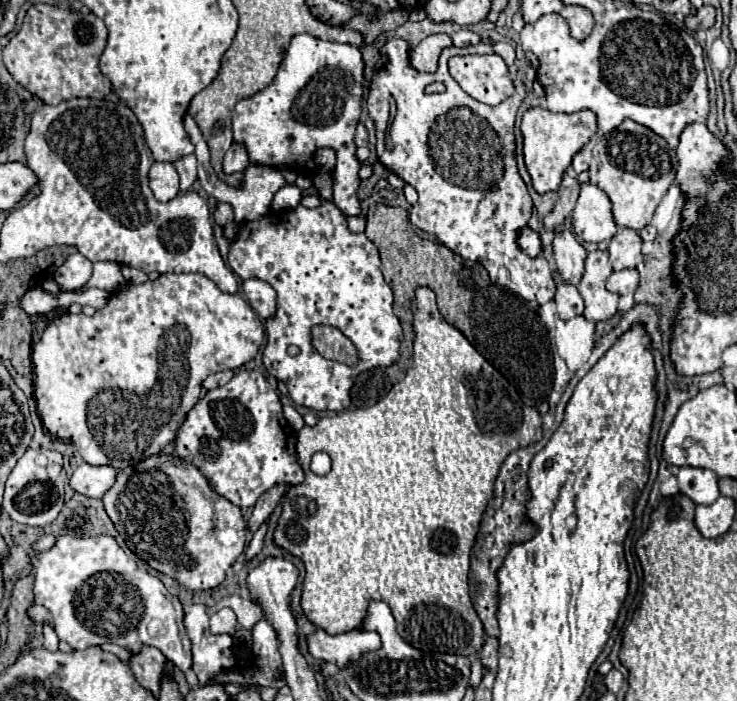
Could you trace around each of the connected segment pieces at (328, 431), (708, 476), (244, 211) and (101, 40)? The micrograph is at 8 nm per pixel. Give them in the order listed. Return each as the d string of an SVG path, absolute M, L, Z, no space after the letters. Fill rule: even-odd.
M417 288L417 310L413 320L413 332L415 332L415 352L413 352L413 368L407 372L407 376L397 382L391 392L379 400L371 408L349 408L333 416L323 416L319 422L311 428L305 426L297 436L297 460L305 472L305 480L297 486L291 486L285 494L283 502L283 514L279 518L277 530L275 530L275 542L291 552L293 556L301 558L307 576L303 582L303 598L301 606L305 616L319 628L323 628L327 634L343 634L357 626L361 626L363 618L367 616L367 606L371 600L383 600L389 604L399 636L419 650L437 650L443 654L461 654L471 656L481 650L483 646L483 624L471 604L469 598L469 558L471 548L475 544L475 538L479 534L481 516L487 508L487 502L493 498L493 484L499 474L499 468L503 460L517 448L525 448L531 442L539 442L543 438L541 434L541 416L533 406L525 406L517 390L507 382L501 372L497 372L471 344L469 340L451 324L443 320L443 316L437 310L435 294L429 288ZM315 452L325 452L331 458L331 472L325 476L317 476L309 470L311 456Z
M681 466L677 470L677 480L679 480L681 492L687 494L695 504L709 506L719 498L717 474L713 470Z
M187 114L185 120L183 120L183 124L185 124L185 130L187 130L187 134L189 134L189 140L195 144L197 174L199 174L201 188L203 188L209 196L217 198L219 202L227 202L227 204L231 204L233 210L235 210L235 220L237 220L237 222L251 222L251 220L255 220L255 218L263 218L263 216L267 214L269 206L271 206L271 200L273 200L275 192L277 192L279 188L285 186L285 180L283 180L281 172L275 170L273 166L249 166L249 168L245 170L243 186L241 186L239 190L235 190L235 188L227 186L225 182L221 182L221 180L215 176L215 172L213 172L213 168L211 168L211 164L209 164L209 148L207 148L205 140L203 140L201 130L197 128L195 120Z
M35 4L27 10L21 30L3 50L3 60L11 76L45 104L59 104L71 98L103 100L111 92L111 82L99 70L99 58L107 46L107 28L89 10L63 10Z

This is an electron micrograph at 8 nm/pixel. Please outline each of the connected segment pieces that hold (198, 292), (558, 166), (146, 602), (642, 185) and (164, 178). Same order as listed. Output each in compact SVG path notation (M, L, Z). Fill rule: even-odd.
M163 274L157 280L147 280L143 284L127 284L125 290L119 290L115 294L111 294L107 306L103 310L97 310L93 316L85 316L85 314L63 314L61 318L53 320L41 340L33 346L33 372L35 372L35 380L33 380L33 388L35 388L35 400L37 400L37 412L45 424L45 428L49 430L51 436L73 442L75 448L79 450L81 458L87 464L93 466L113 466L117 470L123 470L127 466L137 466L139 462L147 460L149 456L159 454L177 434L179 426L183 424L187 412L197 404L199 400L199 390L201 390L201 382L213 374L213 372L221 372L221 370L235 370L239 366L243 366L245 362L253 360L255 354L261 348L263 342L263 334L265 328L259 320L259 316L251 310L251 306L237 294L225 294L221 292L209 278L205 278L203 274ZM159 368L165 368L165 396L157 398L153 396L151 388L157 382L159 376Z
M529 108L523 114L521 132L523 132L523 152L525 164L531 174L533 186L539 194L555 192L561 186L565 170L571 166L571 158L589 142L597 130L597 118L591 110L579 110L575 114L555 114L547 108Z
M59 536L57 544L49 552L33 556L35 572L35 604L49 608L55 632L59 640L65 640L75 650L85 650L105 642L119 644L129 652L139 652L143 644L159 648L167 660L187 672L192 667L191 643L183 623L184 611L179 599L169 593L163 582L149 572L141 570L127 554L119 548L113 536L97 538L71 538Z
M625 120L611 134L605 134L593 148L597 164L597 186L609 196L613 204L613 218L617 226L641 230L651 224L653 212L663 200L667 188L675 180L675 164L671 148L647 126Z
M155 162L149 170L149 188L159 202L169 202L179 194L179 174L169 162Z

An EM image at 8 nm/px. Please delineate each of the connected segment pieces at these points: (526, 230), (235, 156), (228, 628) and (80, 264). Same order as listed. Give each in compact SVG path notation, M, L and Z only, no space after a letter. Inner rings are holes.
M523 226L523 230L519 230L519 248L531 256L531 258L537 258L543 250L541 246L541 240L539 240L539 234L533 232L529 226Z
M233 142L231 148L227 150L225 154L225 160L223 160L223 172L225 174L233 174L233 172L241 172L249 166L249 158L247 158L247 150L243 144L239 142Z
M221 608L221 610L217 610L217 612L211 616L211 632L213 632L213 634L221 634L221 632L233 634L233 632L237 632L235 612L233 612L231 608Z
M73 254L67 258L67 262L55 272L55 280L65 288L65 290L75 290L87 284L91 276L93 264L83 256L83 254Z

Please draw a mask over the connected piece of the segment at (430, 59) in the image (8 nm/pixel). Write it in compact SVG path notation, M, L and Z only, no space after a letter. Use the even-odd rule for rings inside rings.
M431 34L411 52L411 66L419 72L435 72L437 58L443 48L451 46L451 38L447 34Z

